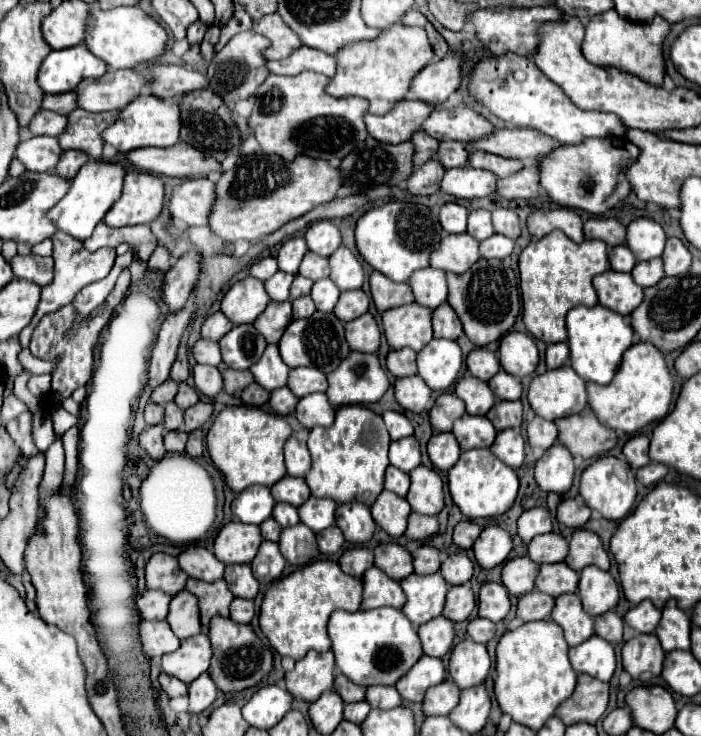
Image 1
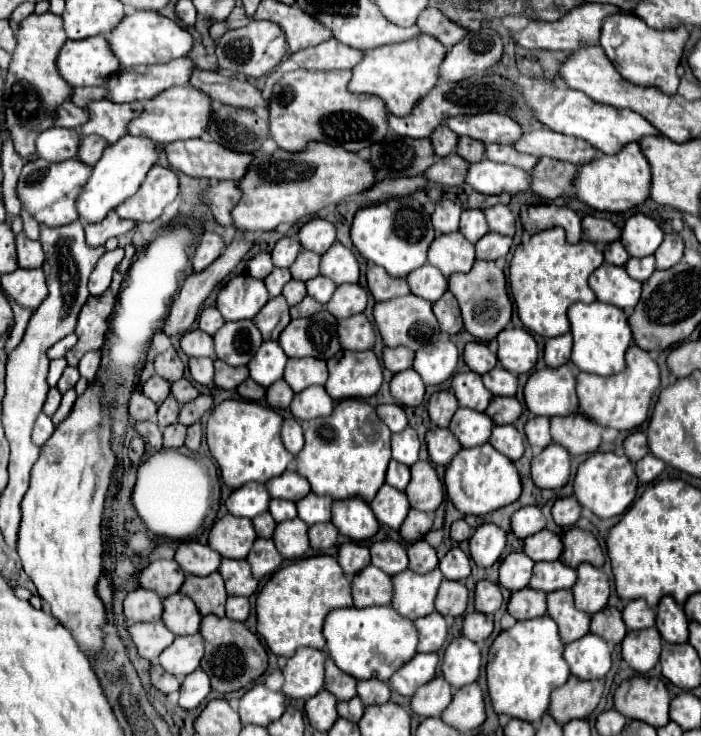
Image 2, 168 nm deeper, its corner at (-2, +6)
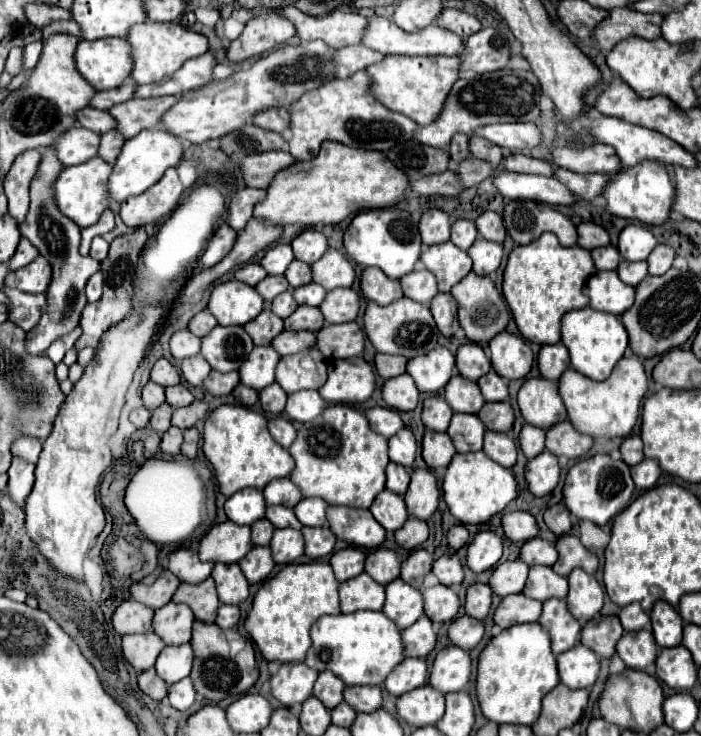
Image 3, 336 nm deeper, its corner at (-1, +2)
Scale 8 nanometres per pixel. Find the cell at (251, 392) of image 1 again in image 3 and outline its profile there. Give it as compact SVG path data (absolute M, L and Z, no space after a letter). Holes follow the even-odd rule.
M243 384L235 386L233 396L235 396L235 400L237 400L239 404L243 404L243 406L253 406L253 404L259 400L257 390L251 390L249 386L243 386Z

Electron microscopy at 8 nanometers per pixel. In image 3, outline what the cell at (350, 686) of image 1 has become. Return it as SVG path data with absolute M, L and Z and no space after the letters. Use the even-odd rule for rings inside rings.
M321 672L315 682L313 696L319 698L323 706L327 706L327 710L333 710L337 704L343 702L343 688L345 684L333 672Z

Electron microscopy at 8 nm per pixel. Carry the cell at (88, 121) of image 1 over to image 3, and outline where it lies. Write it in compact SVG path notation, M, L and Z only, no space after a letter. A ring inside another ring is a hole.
M159 96L159 98L133 98L123 104L117 104L109 114L117 120L117 130L125 136L137 136L145 128L159 126L163 114L177 102L177 96Z

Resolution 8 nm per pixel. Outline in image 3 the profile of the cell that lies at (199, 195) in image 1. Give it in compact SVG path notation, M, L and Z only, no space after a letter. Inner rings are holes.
M241 188L231 198L229 212L227 212L227 224L235 230L243 230L243 226L253 218L253 208L257 202L265 198L265 190L259 188Z

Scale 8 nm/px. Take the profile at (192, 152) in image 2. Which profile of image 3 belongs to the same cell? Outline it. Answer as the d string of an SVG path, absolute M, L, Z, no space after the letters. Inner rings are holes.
M265 152L265 154L253 154L241 158L241 170L243 180L247 186L253 188L267 188L271 184L271 178L287 166L293 166L295 158L291 158L289 152Z

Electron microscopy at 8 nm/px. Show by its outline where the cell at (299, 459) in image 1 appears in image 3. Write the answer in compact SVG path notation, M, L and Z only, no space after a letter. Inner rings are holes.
M275 416L275 418L269 418L267 422L267 428L271 432L271 436L275 438L275 442L279 442L283 448L289 448L293 444L293 440L297 438L297 432L291 424L289 418L285 416Z

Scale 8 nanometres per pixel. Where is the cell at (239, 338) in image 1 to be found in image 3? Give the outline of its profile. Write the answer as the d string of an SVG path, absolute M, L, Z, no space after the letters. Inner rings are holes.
M215 326L211 334L201 338L201 354L217 372L239 370L253 346L243 326Z

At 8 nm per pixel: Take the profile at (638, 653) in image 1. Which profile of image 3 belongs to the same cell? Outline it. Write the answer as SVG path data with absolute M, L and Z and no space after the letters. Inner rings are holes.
M649 630L627 632L617 642L617 654L625 662L625 666L635 668L635 670L645 670L649 664L655 662L657 644Z

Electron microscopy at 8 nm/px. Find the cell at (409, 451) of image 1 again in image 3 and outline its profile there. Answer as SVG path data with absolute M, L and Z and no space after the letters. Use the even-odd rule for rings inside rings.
M409 428L399 430L399 434L393 434L389 438L389 458L391 462L397 462L405 468L411 468L417 452L417 442L415 436Z

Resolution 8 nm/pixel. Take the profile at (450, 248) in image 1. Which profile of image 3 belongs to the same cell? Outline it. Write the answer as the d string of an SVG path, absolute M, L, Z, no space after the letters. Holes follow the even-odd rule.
M453 242L435 244L423 250L423 266L435 274L439 292L449 292L467 272L471 272L471 258Z

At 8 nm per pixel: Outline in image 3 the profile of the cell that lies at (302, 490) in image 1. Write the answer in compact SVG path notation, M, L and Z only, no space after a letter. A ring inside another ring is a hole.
M279 478L279 480L271 480L265 490L265 500L267 504L281 504L281 506L297 506L301 496L301 490L289 480L289 478Z

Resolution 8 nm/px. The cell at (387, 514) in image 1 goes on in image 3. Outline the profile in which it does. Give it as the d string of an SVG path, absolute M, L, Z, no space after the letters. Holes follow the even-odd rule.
M383 490L375 498L375 502L371 504L369 510L385 530L393 530L393 532L399 530L405 524L405 520L409 518L403 496L395 494L391 490Z

